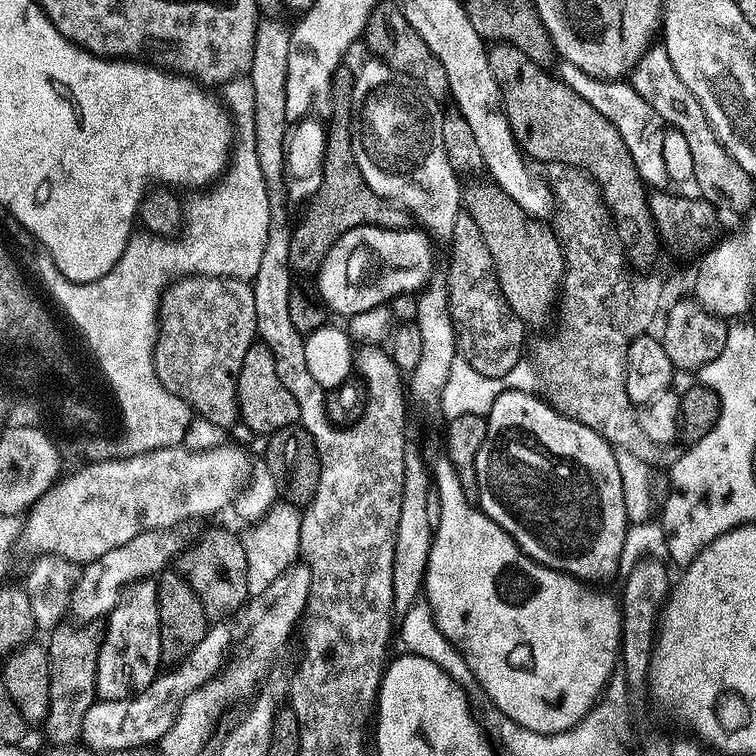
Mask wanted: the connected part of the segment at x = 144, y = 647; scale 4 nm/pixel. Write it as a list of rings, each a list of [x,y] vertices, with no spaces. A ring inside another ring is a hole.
[[[139,580],[123,589],[116,598],[114,610],[108,613],[106,623],[108,632],[106,628],[98,654],[96,694],[100,700],[127,700],[137,692],[145,692],[156,681],[156,667],[162,664],[156,580]]]

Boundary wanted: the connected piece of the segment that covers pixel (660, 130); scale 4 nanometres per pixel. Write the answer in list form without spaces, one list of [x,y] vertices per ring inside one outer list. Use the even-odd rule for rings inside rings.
[[[561,63],[559,79],[563,80],[574,94],[582,94],[598,114],[602,114],[622,134],[622,142],[626,142],[626,150],[630,150],[630,158],[634,158],[634,166],[638,166],[638,174],[643,178],[645,185],[652,190],[664,190],[669,187],[670,181],[666,174],[666,162],[662,159],[662,138],[666,131],[665,121],[648,105],[647,101],[635,92],[631,83],[620,80],[602,81],[578,70],[578,66]]]

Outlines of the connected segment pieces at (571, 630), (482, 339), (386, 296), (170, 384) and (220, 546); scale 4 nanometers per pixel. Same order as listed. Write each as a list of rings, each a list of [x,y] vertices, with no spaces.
[[[440,458],[436,468],[434,464],[434,486],[438,490],[441,503],[441,517],[438,526],[434,529],[432,549],[426,566],[422,592],[426,597],[426,603],[430,606],[438,630],[442,630],[442,634],[451,642],[453,648],[462,653],[465,666],[472,671],[472,676],[480,683],[481,690],[492,699],[493,706],[505,716],[503,718],[505,721],[517,724],[519,728],[547,736],[570,730],[590,709],[596,707],[602,693],[608,687],[608,681],[613,679],[615,672],[612,671],[617,671],[621,634],[621,609],[618,607],[617,601],[603,596],[600,590],[589,586],[583,580],[577,580],[576,577],[568,576],[565,572],[558,571],[557,568],[548,568],[537,560],[530,559],[512,541],[510,534],[506,534],[506,530],[502,530],[502,526],[495,524],[487,514],[480,511],[473,501],[466,498],[466,494],[462,490],[462,482],[458,482],[458,474],[454,474],[454,466],[447,458]]]
[[[463,210],[458,214],[458,218],[454,218],[454,230],[450,237],[450,245],[452,244],[452,257],[448,260],[448,277],[446,283],[448,285],[448,302],[452,310],[452,325],[456,328],[456,346],[458,349],[459,359],[470,362],[470,366],[474,366],[474,370],[478,370],[478,374],[486,374],[487,376],[505,376],[510,370],[514,370],[514,366],[522,359],[523,350],[526,348],[526,340],[524,344],[524,328],[526,328],[525,321],[520,320],[515,314],[514,310],[510,308],[506,302],[506,298],[500,289],[500,283],[496,277],[496,267],[490,258],[490,250],[486,250],[486,242],[482,242],[482,230],[478,230],[478,225],[475,224],[474,218],[470,218],[470,214]]]
[[[367,224],[361,228],[350,230],[334,242],[330,254],[322,262],[314,283],[320,289],[324,305],[333,313],[349,318],[371,307],[387,305],[398,294],[416,292],[429,283],[432,274],[432,243],[428,234],[415,227],[406,228],[375,228]]]
[[[229,276],[185,278],[167,293],[162,304],[156,341],[156,375],[167,388],[187,402],[195,415],[205,416],[222,429],[231,429],[231,424],[237,423],[240,415],[240,403],[236,397],[238,370],[242,370],[242,358],[246,358],[246,350],[250,350],[256,339],[254,290],[249,281]]]
[[[212,528],[200,542],[187,550],[181,551],[174,560],[175,571],[179,572],[189,586],[198,594],[202,610],[209,621],[228,622],[248,603],[250,595],[247,588],[246,550],[239,535],[228,528]]]

